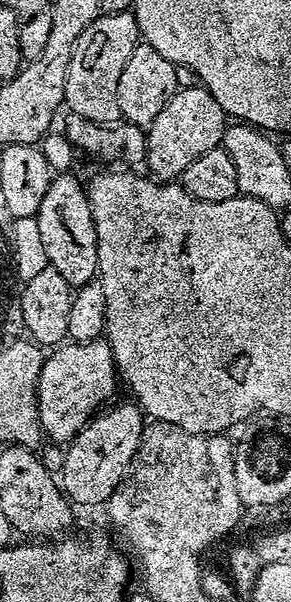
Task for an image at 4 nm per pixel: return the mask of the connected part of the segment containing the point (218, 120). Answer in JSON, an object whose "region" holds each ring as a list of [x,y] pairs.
{"region":[[[181,87],[175,92],[174,97],[157,113],[157,117],[146,128],[147,133],[147,158],[145,167],[148,167],[150,174],[159,181],[175,181],[182,176],[185,169],[189,169],[192,161],[197,161],[201,153],[209,153],[209,149],[220,146],[223,142],[223,134],[227,132],[229,116],[223,112],[221,105],[207,91],[206,87]]]}

